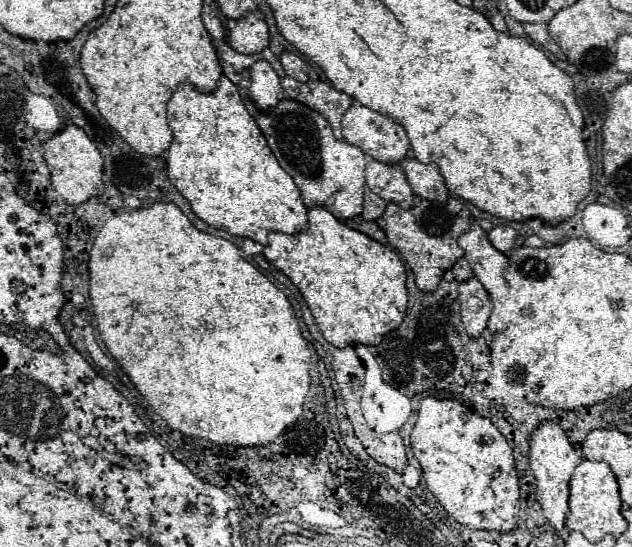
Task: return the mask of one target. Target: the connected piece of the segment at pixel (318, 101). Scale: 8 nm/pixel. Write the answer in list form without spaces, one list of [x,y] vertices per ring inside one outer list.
[[[283,77],[283,89],[285,89],[285,95],[289,99],[295,99],[295,101],[301,101],[305,105],[309,105],[311,109],[319,111],[331,125],[333,129],[333,135],[341,141],[341,121],[343,115],[346,113],[353,103],[353,99],[343,93],[343,91],[337,91],[331,83],[327,81],[307,81],[307,83],[299,83],[291,77]]]

